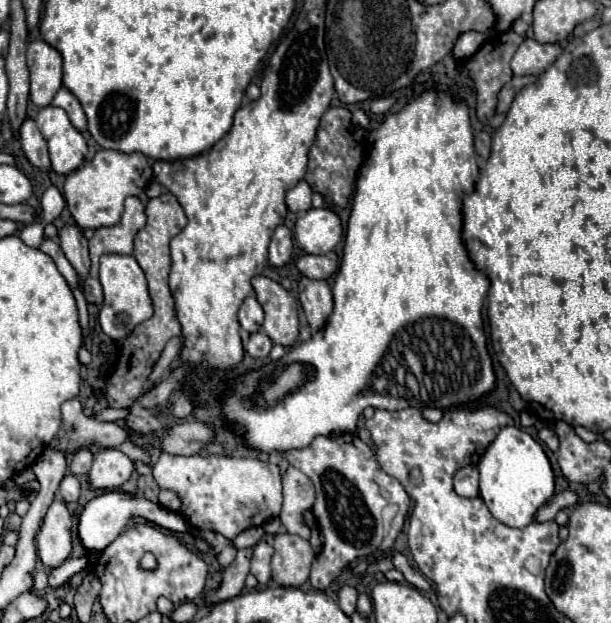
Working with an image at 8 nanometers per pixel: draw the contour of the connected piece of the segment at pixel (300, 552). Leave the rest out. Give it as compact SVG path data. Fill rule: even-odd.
M288 532L276 534L274 538L274 556L272 556L272 580L278 586L302 586L310 576L310 566L316 554L310 548L310 542L292 536Z

